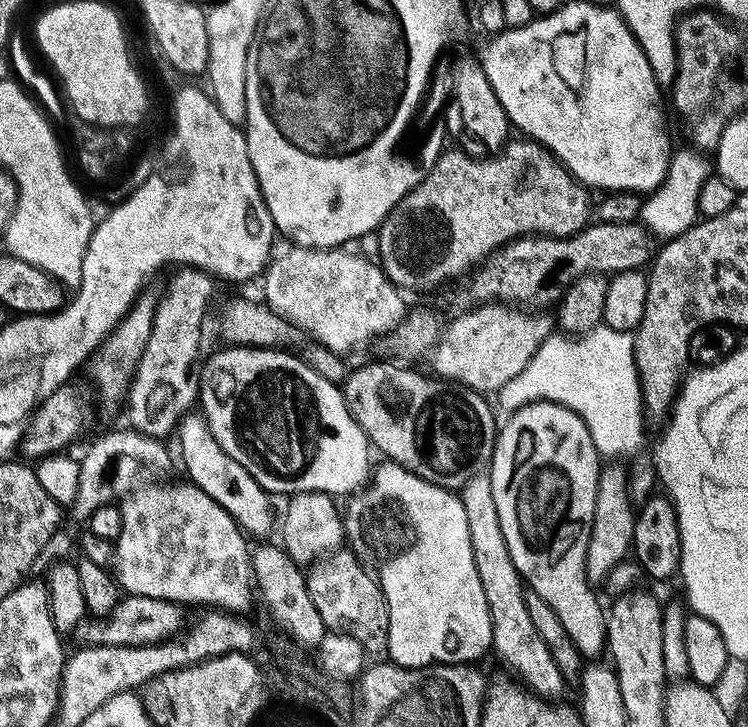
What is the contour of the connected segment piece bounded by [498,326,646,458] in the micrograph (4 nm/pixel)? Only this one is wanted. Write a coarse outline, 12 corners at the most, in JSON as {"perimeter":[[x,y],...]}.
{"perimeter":[[629,333],[547,336],[500,388],[508,414],[552,400],[601,457],[643,449]]}

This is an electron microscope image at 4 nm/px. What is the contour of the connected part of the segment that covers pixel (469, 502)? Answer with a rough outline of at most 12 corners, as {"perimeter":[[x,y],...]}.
{"perimeter":[[491,475],[470,478],[474,566],[492,648],[525,688],[560,698],[566,682],[526,610],[494,506]]}

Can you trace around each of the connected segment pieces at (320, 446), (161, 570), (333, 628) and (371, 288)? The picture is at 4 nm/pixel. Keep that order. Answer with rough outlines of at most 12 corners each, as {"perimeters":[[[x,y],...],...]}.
{"perimeters":[[[224,346],[199,411],[265,492],[363,488],[343,391],[299,355]],[[144,484],[118,507],[129,596],[254,604],[239,524],[197,484]],[[350,550],[306,575],[327,631],[387,649],[388,603]],[[289,247],[263,303],[332,352],[387,337],[401,289],[379,263]]]}

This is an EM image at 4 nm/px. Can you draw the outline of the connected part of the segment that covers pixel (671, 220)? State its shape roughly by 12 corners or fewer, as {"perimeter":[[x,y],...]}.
{"perimeter":[[677,147],[639,223],[667,242],[698,223],[713,175],[703,151]]}

